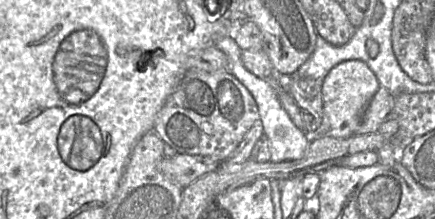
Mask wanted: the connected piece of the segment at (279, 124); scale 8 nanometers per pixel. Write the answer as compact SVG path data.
M232 36L217 38L215 46L227 56L228 70L248 89L257 103L260 120L264 129L263 134L268 139L270 151L269 161L280 163L301 159L305 155L312 138L293 123L279 101L277 90L271 84L257 77L244 67L241 60L241 49Z

